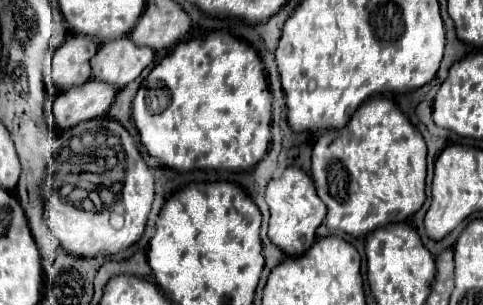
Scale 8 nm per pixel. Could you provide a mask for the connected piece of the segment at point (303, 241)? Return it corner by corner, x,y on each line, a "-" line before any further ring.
290,166
282,172
280,178
270,180
266,188
266,202
270,206
270,228
268,238
278,246
286,256
302,256
316,240
316,228
326,216
326,206
318,198
312,178
296,166

